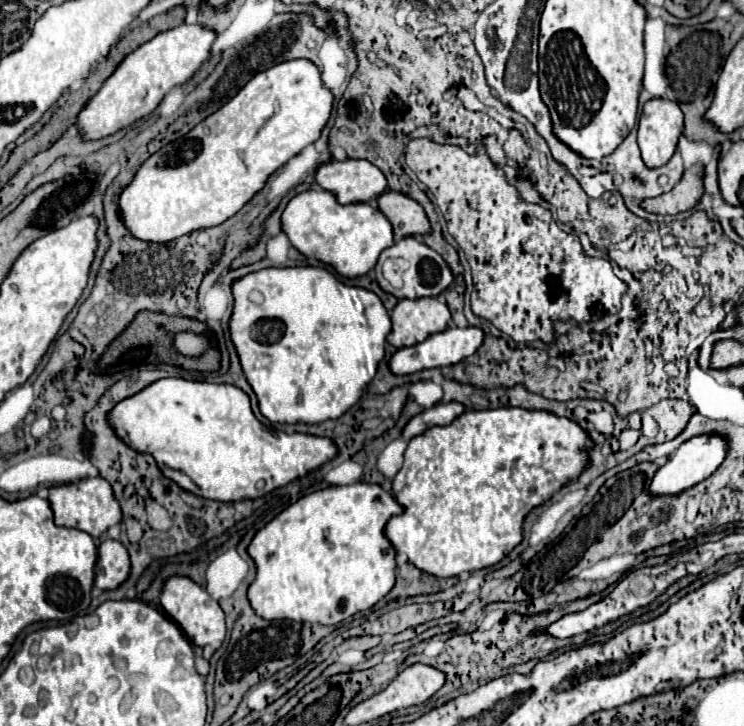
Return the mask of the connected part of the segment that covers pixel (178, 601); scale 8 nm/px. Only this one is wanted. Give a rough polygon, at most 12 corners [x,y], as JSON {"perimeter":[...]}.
{"perimeter":[[185,576],[165,582],[161,608],[209,660],[225,614]]}

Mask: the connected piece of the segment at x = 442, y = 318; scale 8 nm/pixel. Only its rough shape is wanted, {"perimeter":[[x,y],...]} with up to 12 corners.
{"perimeter":[[439,298],[399,300],[387,338],[395,348],[449,328]]}

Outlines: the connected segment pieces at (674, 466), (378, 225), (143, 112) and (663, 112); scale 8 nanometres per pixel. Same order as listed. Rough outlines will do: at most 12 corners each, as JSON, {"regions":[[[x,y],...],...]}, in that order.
{"regions":[[[721,436],[687,440],[655,472],[649,496],[677,496],[719,468]],[[313,188],[291,198],[283,232],[343,278],[393,244],[371,202]],[[201,24],[157,34],[79,112],[83,138],[151,114],[211,56]],[[677,102],[643,106],[637,144],[647,168],[675,154],[683,134]]]}

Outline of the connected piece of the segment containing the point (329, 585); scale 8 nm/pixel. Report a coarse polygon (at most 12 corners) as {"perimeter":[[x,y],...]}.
{"perimeter":[[377,484],[299,498],[249,546],[265,620],[325,626],[395,584]]}

